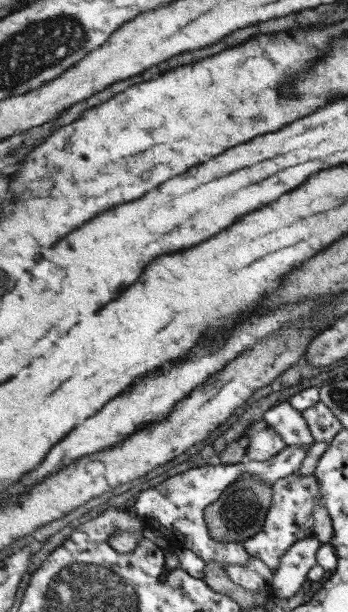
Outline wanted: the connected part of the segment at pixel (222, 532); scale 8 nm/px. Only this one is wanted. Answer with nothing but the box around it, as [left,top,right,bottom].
[208,475,274,542]

